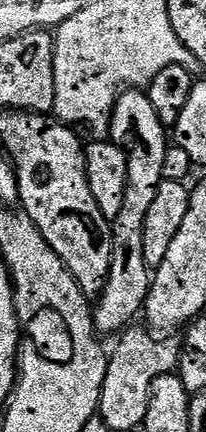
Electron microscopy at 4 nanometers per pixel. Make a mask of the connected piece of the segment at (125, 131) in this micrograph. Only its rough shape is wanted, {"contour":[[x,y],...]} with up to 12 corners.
{"contour":[[147,92],[117,96],[110,139],[128,157],[110,223],[100,335],[141,316],[150,270],[142,227],[165,181],[170,137]]}

